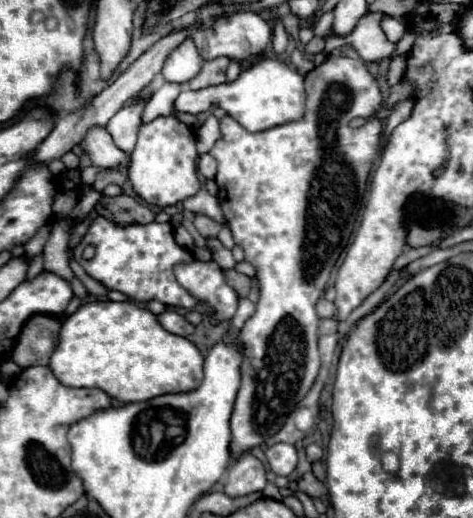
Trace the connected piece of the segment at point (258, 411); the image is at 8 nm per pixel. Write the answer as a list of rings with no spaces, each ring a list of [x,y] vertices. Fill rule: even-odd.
[[[330,56],[324,64],[306,74],[306,114],[298,122],[288,122],[264,132],[250,134],[236,120],[224,116],[220,120],[222,138],[210,154],[218,162],[218,200],[232,232],[232,238],[244,250],[244,260],[256,268],[260,298],[254,316],[246,322],[240,340],[244,342],[242,386],[230,418],[232,456],[260,446],[268,436],[276,434],[288,414],[304,398],[314,384],[320,368],[318,356],[318,314],[316,302],[326,290],[328,276],[342,254],[356,214],[362,206],[368,174],[376,162],[376,148],[382,132],[380,120],[368,120],[362,126],[352,126],[356,118],[370,118],[382,102],[380,88],[374,76],[366,70],[362,58]]]

